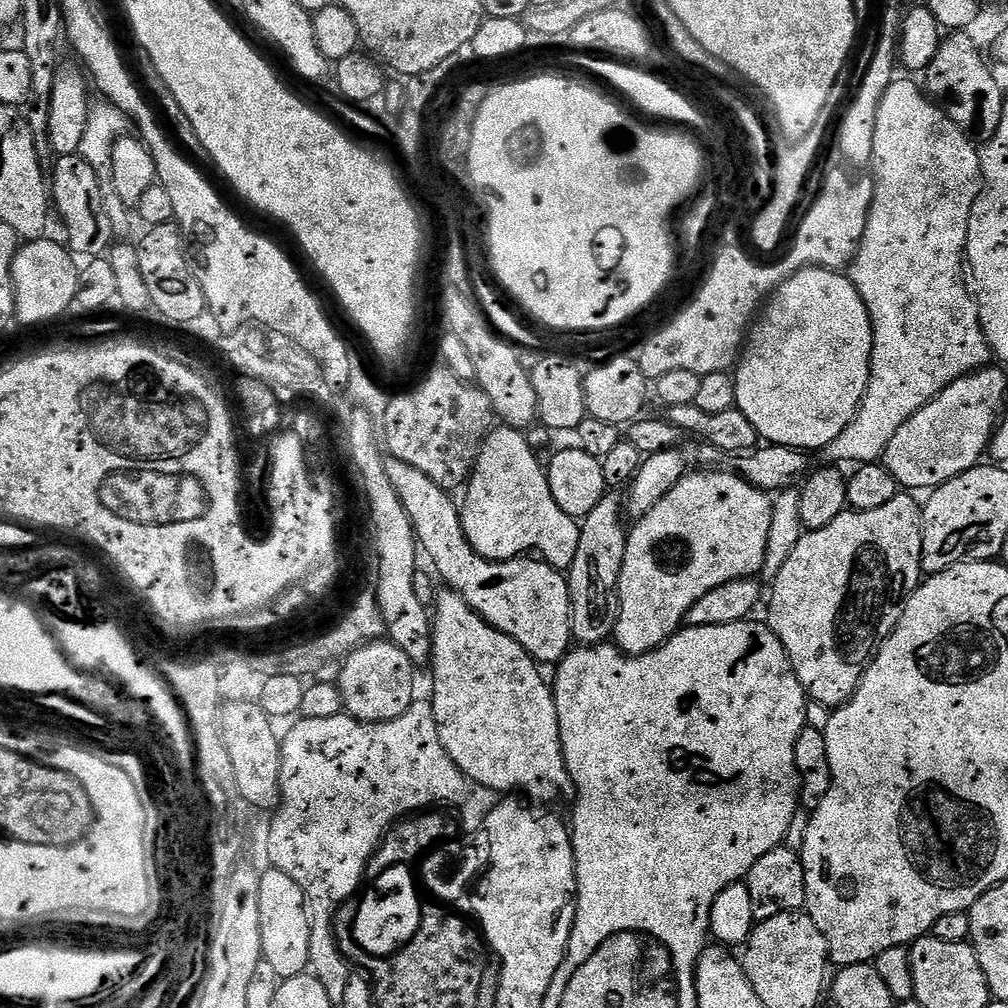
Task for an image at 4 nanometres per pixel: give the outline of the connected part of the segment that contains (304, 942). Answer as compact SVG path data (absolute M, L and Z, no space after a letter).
M269 867L260 872L260 893L255 911L260 915L258 935L263 963L274 966L276 973L282 977L301 975L308 968L310 958L310 934L312 918L310 905L304 899L304 891L294 882L294 878Z

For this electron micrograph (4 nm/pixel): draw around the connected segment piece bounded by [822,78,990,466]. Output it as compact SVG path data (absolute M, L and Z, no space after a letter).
M896 78L877 110L870 163L874 177L872 205L856 257L846 269L872 323L870 382L857 415L838 438L822 449L828 462L853 460L856 466L877 463L902 422L922 410L946 386L985 367L990 360L988 340L980 325L980 310L966 283L968 223L982 183L980 148L972 145L973 137L950 119L941 105L929 99L917 81L916 84Z

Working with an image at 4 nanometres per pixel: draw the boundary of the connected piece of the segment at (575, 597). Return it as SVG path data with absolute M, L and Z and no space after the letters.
M605 494L582 518L580 525L581 538L579 539L578 554L574 557L572 567L567 570L568 593L572 599L572 639L577 645L591 646L605 643L616 631L616 619L620 613L620 575L622 574L622 562L626 558L626 546L628 545L629 529L624 528L625 513L622 504L615 500L615 495Z

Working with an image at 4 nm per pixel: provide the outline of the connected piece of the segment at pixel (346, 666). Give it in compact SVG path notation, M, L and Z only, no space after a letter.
M388 638L378 639L355 649L343 659L336 685L340 691L343 709L347 715L364 723L390 722L402 714L417 699L417 665L398 645Z

